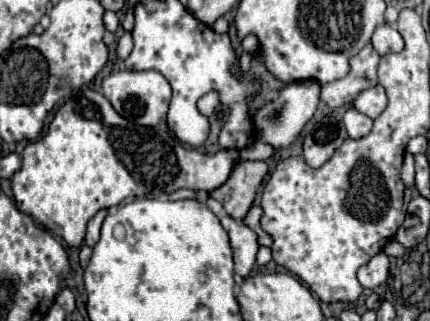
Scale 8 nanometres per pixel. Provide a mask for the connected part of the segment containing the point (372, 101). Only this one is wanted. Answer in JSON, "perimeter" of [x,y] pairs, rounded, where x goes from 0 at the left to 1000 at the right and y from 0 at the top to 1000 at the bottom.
{"perimeter":[[[886,265],[877,271],[863,271],[863,277],[849,277],[830,296],[821,333],[849,358],[858,358],[863,371],[881,364],[886,346],[895,340],[900,327],[900,302],[895,302],[895,277]]]}

